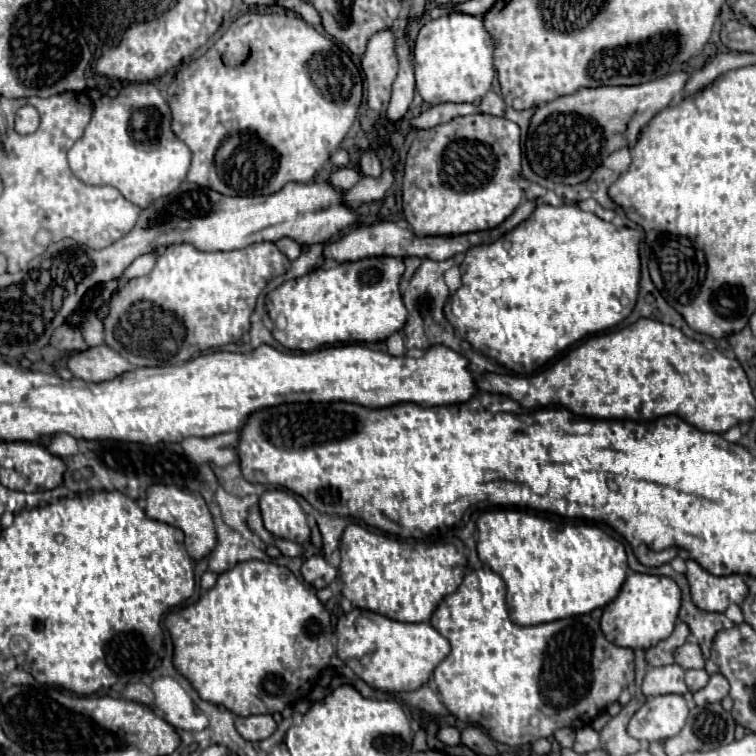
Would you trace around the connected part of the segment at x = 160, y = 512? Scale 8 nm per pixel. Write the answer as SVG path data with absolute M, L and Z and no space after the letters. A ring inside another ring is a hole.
M152 485L148 489L148 497L146 497L146 515L150 519L156 519L156 521L162 521L162 523L168 523L172 527L182 529L184 535L186 535L188 555L194 561L208 557L208 553L214 551L214 547L218 543L216 529L214 529L214 523L212 523L212 515L210 515L208 505L206 505L206 501L200 493L178 489L174 485Z

